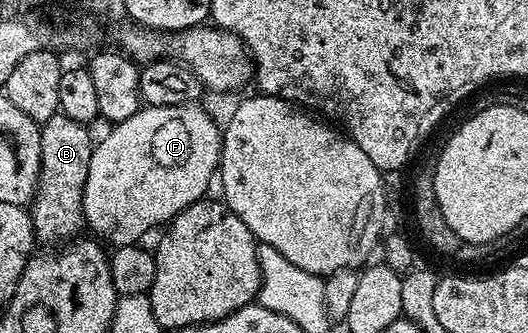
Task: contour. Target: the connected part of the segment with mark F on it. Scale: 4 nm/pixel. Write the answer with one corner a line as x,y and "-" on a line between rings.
189,102
177,104
176,106
144,105
133,116
129,116
129,120
121,120
120,122
114,123
114,125
110,127
111,131
109,131
100,142
98,139
98,141
94,143
91,151
91,159
89,160
89,176
87,177
85,188
83,189
83,220
86,229
88,231
90,229
92,230
92,232
90,231
92,235
100,234
100,236
95,236
102,239
104,243
111,242
110,245
112,247
134,246
140,240
143,240
143,237
145,237
154,226
159,226
158,228
166,227
167,223
170,222
172,218
176,218
182,210
189,208
194,202
200,201
200,199
206,195
203,193
206,192
207,185
210,184
211,178
213,182
213,179
216,177
217,167
220,163
221,126
220,123
217,124
211,119
209,111
202,110
201,107
202,105

